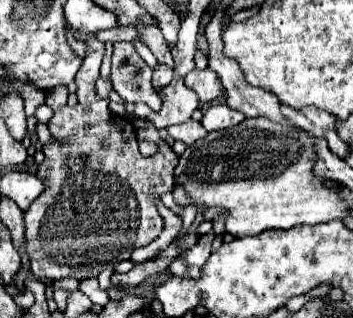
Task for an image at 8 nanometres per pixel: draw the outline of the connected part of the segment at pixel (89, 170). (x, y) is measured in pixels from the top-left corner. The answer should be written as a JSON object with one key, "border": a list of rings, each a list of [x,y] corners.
{"border":[[[70,29],[70,35],[86,43],[86,57],[75,77],[75,83],[80,89],[78,105],[66,105],[58,109],[48,123],[50,133],[56,139],[64,139],[64,143],[52,143],[54,147],[44,145],[46,159],[42,165],[38,165],[38,177],[44,181],[46,189],[24,213],[24,237],[30,257],[30,271],[34,277],[48,277],[52,281],[64,277],[76,277],[80,281],[98,277],[102,269],[130,259],[134,249],[154,241],[160,235],[164,221],[156,211],[152,195],[162,197],[166,191],[174,189],[174,169],[178,165],[178,155],[160,139],[158,130],[151,121],[145,123],[146,140],[156,143],[159,150],[151,157],[140,155],[132,123],[120,115],[114,115],[108,109],[108,99],[98,99],[94,93],[94,83],[100,77],[104,43],[98,41],[96,35],[80,35],[76,29]]]}

